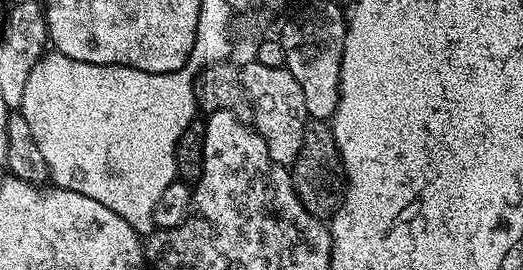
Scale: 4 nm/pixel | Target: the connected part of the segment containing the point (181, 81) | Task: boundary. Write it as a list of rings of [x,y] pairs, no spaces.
[[[50,50],[38,59],[36,66],[32,66],[32,74],[28,74],[28,86],[24,86],[24,98],[20,113],[27,120],[28,127],[32,130],[32,136],[36,140],[37,146],[40,146],[41,153],[44,154],[49,179],[57,187],[67,188],[76,194],[84,194],[84,198],[93,198],[96,202],[101,202],[103,206],[108,206],[108,210],[112,210],[112,214],[120,214],[120,218],[124,218],[124,222],[128,222],[128,226],[132,226],[135,232],[150,234],[155,231],[156,202],[160,199],[160,194],[164,194],[164,189],[179,175],[178,139],[185,134],[186,127],[193,122],[194,114],[196,115],[193,96],[194,77],[195,73],[189,67],[184,67],[179,72],[156,74],[155,72],[129,68],[123,64],[76,62],[76,58],[68,58],[57,50]]]

